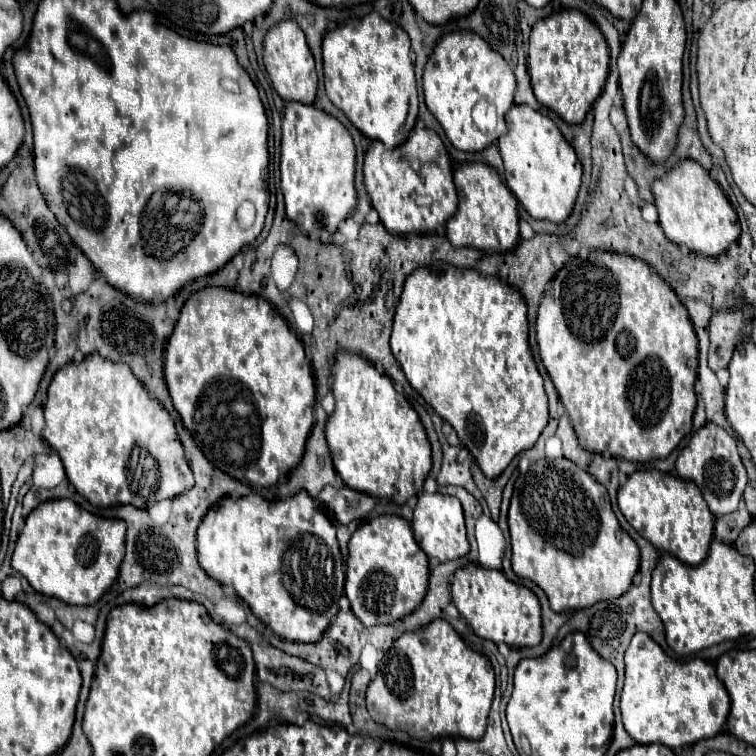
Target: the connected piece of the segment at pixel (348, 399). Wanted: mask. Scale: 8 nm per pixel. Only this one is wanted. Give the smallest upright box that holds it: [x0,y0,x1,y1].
[325,351,431,503]

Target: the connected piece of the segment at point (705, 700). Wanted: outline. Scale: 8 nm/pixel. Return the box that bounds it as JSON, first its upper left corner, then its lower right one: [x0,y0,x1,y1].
[621,633,729,749]

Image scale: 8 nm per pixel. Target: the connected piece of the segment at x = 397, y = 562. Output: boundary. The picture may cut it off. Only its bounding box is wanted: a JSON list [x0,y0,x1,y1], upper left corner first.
[345,515,429,627]

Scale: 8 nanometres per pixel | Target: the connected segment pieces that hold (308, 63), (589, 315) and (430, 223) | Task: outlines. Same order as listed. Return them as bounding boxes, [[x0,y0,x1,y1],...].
[[263,21,317,103],[537,251,697,463],[363,127,457,233]]

